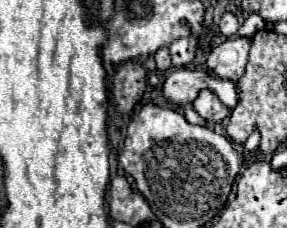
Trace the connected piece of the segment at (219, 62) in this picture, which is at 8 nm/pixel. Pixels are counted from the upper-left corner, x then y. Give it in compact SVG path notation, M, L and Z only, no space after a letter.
M247 37L227 39L219 47L213 47L213 51L207 57L207 69L221 79L237 81L245 73L249 47L251 39Z

